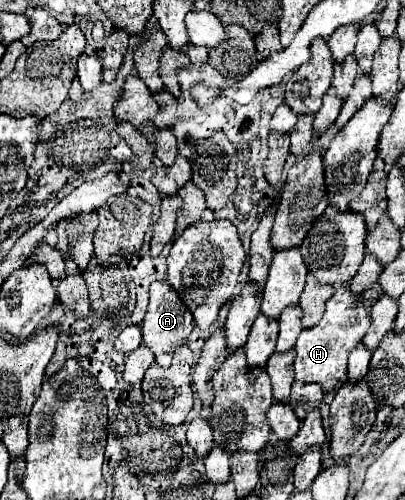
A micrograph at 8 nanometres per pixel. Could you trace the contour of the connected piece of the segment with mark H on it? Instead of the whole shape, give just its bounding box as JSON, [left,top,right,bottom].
[295,286,369,392]

